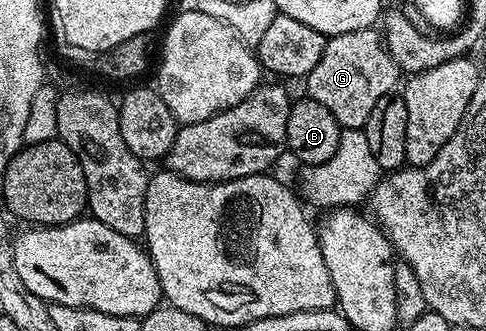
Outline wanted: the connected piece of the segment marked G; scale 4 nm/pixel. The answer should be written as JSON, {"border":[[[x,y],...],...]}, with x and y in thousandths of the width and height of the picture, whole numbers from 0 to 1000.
{"border":[[[757,88],[679,109],[669,136],[669,160],[660,160],[660,184],[652,184],[650,202],[628,230],[630,251],[630,284],[660,317],[669,317],[669,329],[677,329],[677,341],[685,341],[700,387],[747,390],[753,387],[759,366],[759,341],[767,341],[767,317],[776,317],[776,305],[784,305],[784,293],[807,284],[823,260],[825,218],[805,163],[798,160],[796,133],[788,127],[782,97]]]}

